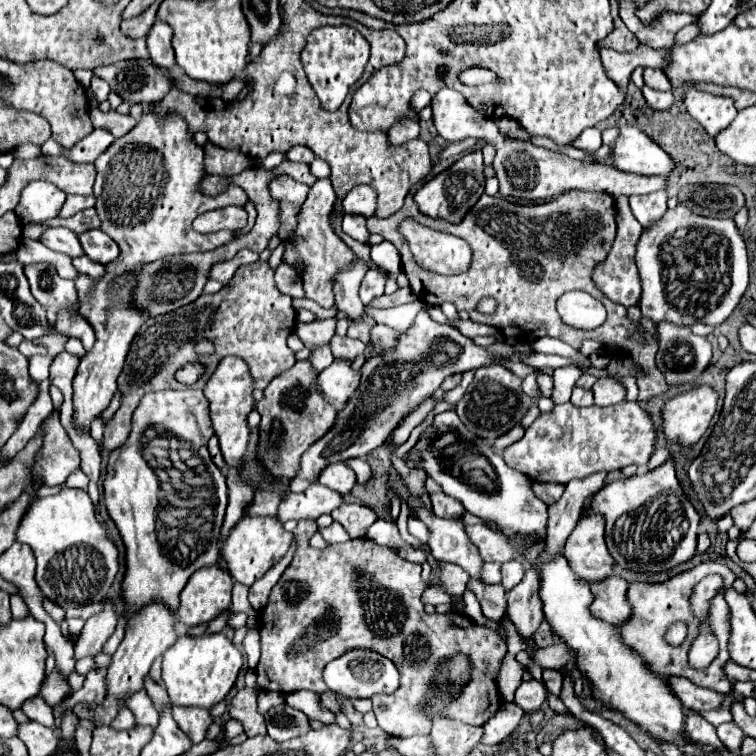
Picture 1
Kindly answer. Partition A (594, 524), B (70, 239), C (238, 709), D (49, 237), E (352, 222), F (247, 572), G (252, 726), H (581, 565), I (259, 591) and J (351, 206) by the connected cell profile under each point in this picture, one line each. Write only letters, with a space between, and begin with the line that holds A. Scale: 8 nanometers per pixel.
A H
B D
C G
E
F
I
J

